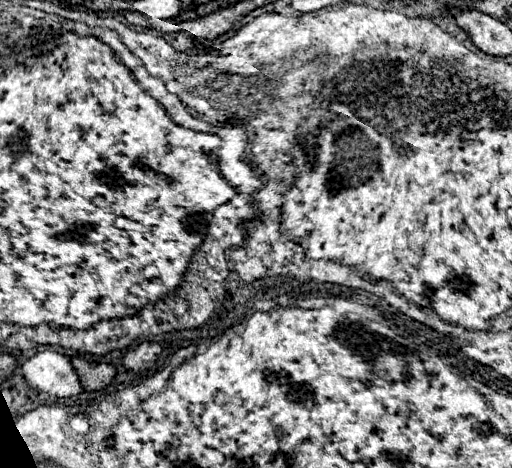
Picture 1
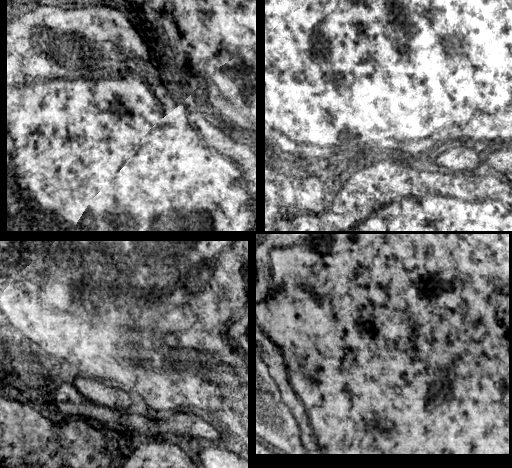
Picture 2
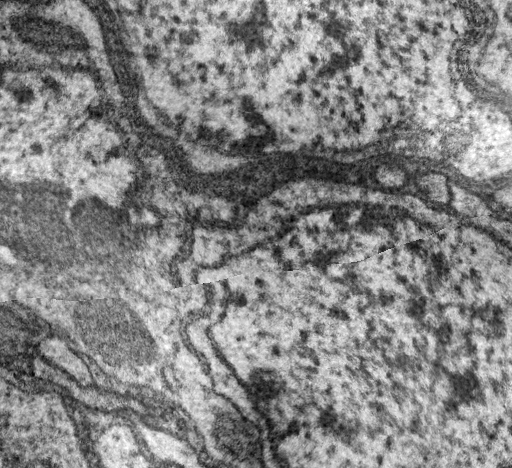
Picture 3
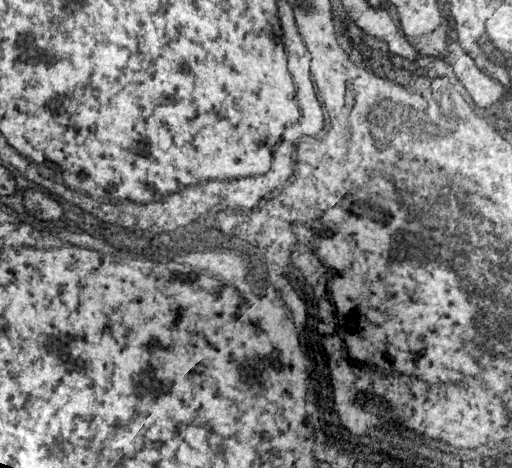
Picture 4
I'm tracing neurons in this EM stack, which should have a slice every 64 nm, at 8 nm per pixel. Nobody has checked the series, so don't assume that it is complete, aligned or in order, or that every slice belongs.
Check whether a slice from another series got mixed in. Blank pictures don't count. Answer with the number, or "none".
none

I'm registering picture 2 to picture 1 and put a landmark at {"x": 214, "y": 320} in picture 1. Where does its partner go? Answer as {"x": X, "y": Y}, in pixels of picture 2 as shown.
{"x": 370, "y": 161}

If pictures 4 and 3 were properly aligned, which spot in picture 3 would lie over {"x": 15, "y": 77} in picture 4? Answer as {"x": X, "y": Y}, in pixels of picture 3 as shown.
{"x": 489, "y": 287}

